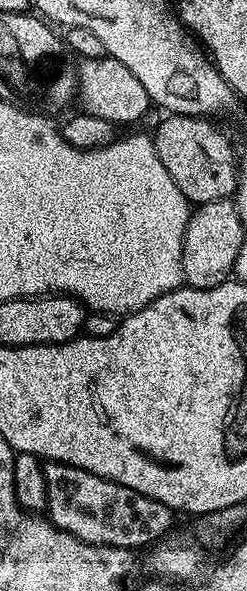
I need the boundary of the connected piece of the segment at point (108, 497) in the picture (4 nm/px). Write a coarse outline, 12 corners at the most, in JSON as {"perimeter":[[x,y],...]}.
{"perimeter":[[46,461],[48,520],[90,545],[138,551],[175,510]]}

